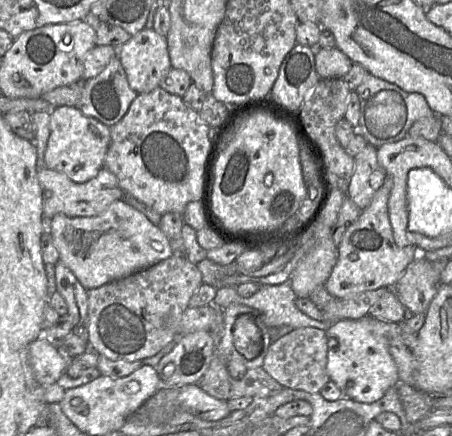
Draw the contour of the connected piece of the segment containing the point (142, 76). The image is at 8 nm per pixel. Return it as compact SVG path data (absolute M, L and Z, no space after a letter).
M143 28L118 49L131 89L146 94L160 86L171 68L167 37Z

